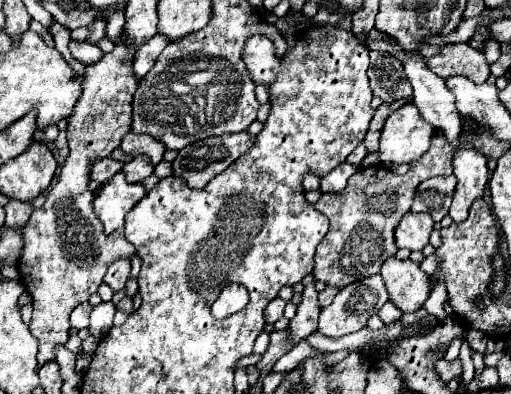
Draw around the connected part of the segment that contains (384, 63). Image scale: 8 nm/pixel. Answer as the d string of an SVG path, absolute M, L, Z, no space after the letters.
M370 52L372 68L368 70L370 88L374 96L380 96L382 102L392 104L396 100L412 102L412 86L404 80L404 70L398 58L386 52Z

